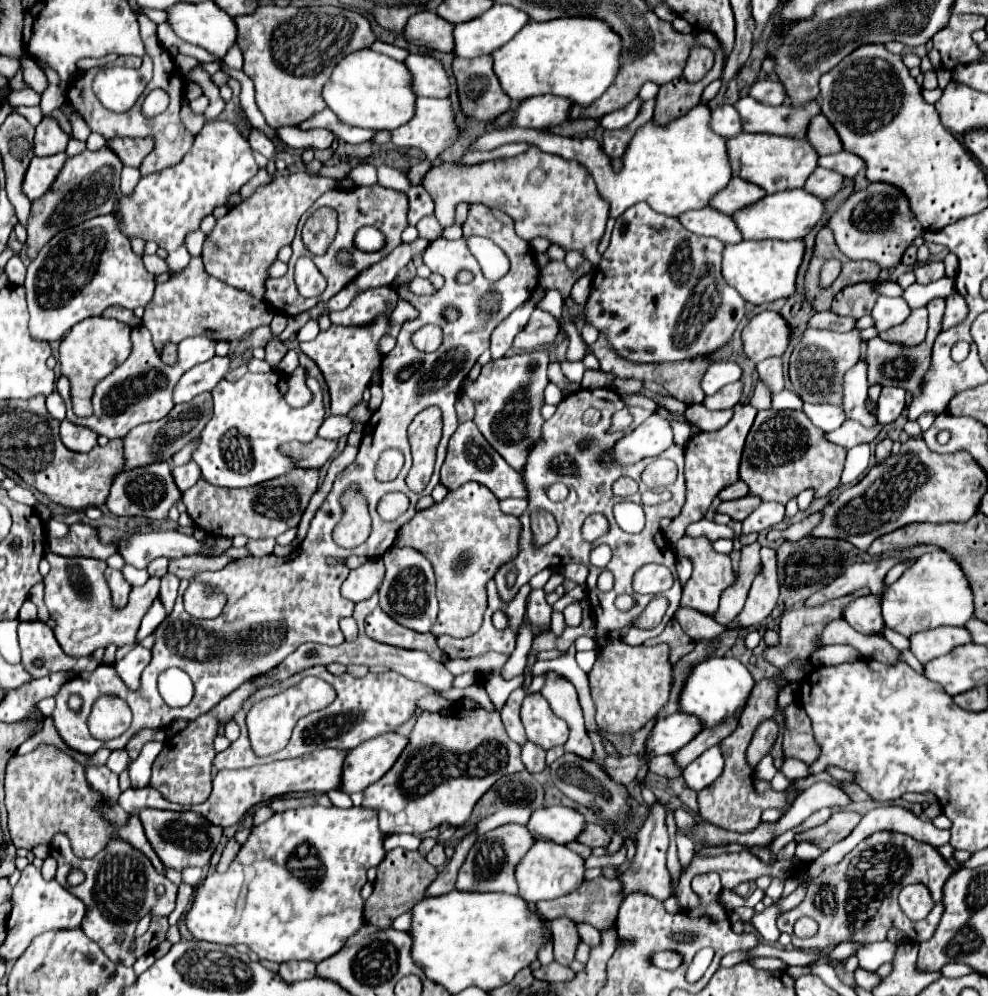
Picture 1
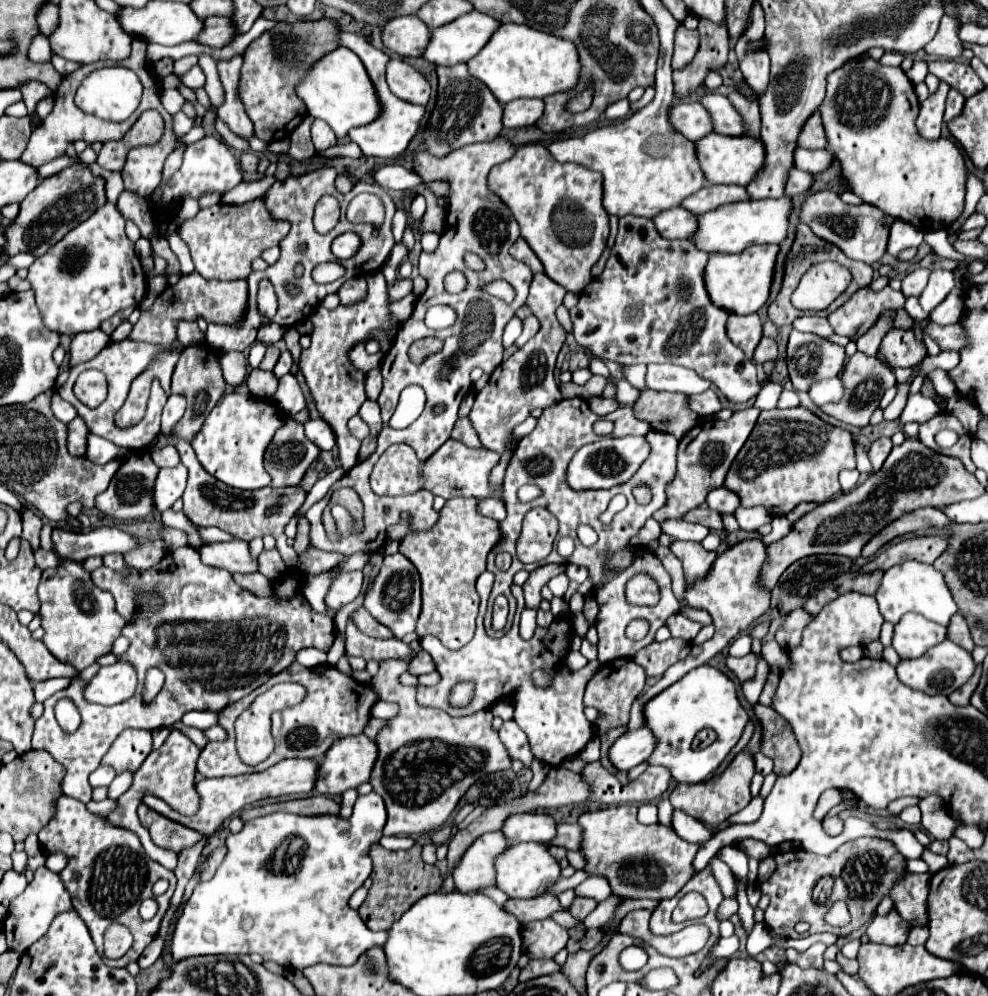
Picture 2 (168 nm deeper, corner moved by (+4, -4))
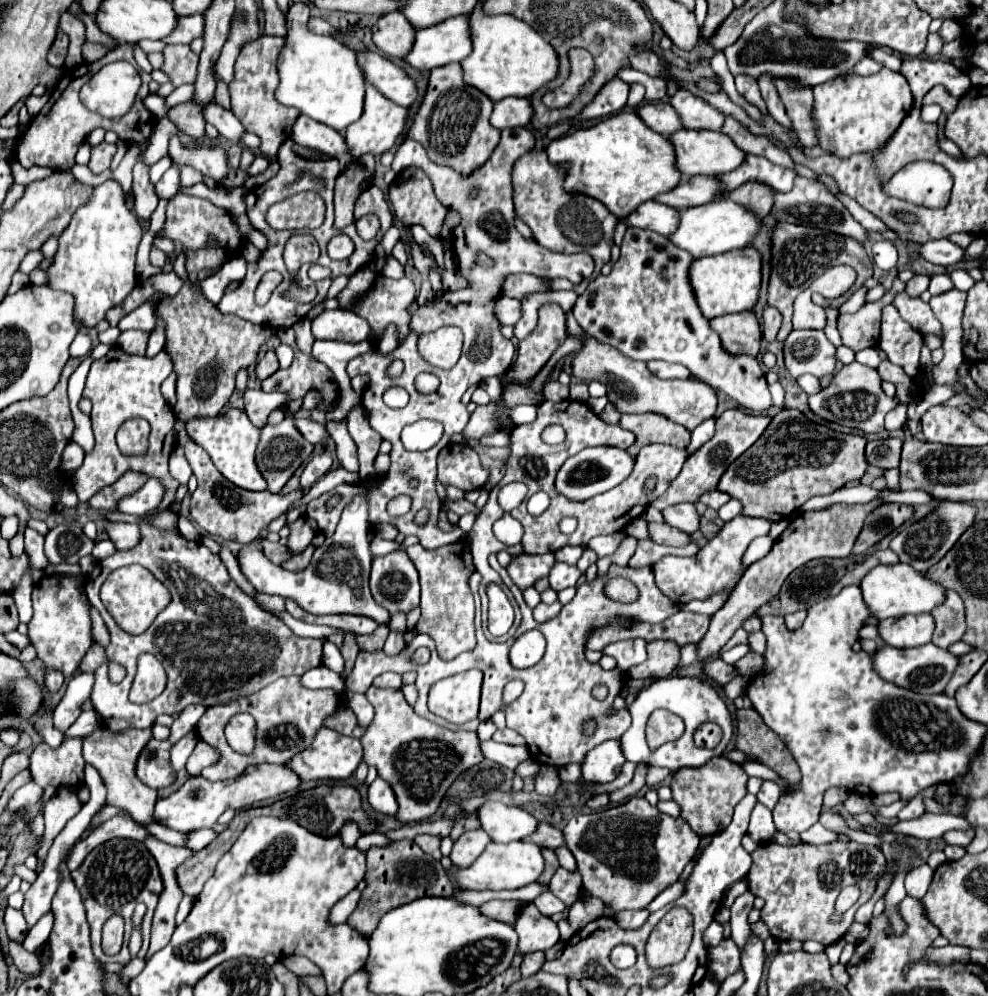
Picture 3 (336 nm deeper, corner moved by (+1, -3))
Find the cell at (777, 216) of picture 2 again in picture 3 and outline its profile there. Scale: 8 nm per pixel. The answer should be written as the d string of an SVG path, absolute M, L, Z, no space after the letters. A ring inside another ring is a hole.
M723 198L723 200L713 200L707 204L683 210L679 214L677 230L667 238L677 248L689 252L693 258L703 258L703 256L715 256L715 254L723 254L723 252L747 246L753 240L753 236L759 232L759 224L761 220L753 212L745 210L743 206L737 206L729 198Z

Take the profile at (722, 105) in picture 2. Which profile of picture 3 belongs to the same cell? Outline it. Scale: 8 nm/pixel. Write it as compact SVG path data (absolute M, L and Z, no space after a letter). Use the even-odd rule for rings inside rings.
M677 92L669 98L669 104L677 110L681 124L685 128L703 128L703 130L719 130L725 118L717 114L717 110L711 110L711 106L705 106L699 98L693 98L691 94Z

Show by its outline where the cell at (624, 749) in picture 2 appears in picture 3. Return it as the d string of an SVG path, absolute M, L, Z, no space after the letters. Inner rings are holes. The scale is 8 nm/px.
M609 740L589 750L581 762L583 782L611 782L621 772L625 756L621 754L619 740Z

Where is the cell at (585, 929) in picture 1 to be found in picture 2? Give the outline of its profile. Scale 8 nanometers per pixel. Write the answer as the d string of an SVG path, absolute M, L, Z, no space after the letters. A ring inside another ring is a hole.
M560 911L560 913L554 913L554 915L552 915L552 919L554 919L556 923L560 923L560 925L562 925L564 929L568 929L568 931L580 925L580 923L578 923L578 921L576 921L576 919L574 919L574 917L568 913L568 911Z

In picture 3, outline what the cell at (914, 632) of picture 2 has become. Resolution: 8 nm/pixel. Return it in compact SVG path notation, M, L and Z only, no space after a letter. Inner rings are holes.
M915 614L901 618L885 618L877 624L877 632L885 644L895 648L917 648L931 642L935 622L931 614Z

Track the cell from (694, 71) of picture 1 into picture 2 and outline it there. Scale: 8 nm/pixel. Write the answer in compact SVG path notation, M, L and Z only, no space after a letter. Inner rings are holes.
M684 25L676 31L676 43L674 43L674 57L672 57L672 69L684 69L690 65L700 49L700 35L698 31L690 31Z

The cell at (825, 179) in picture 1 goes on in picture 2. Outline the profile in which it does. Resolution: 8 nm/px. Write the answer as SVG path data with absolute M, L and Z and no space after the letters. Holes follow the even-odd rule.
M790 171L790 179L786 183L786 195L788 197L794 197L794 195L806 195L810 193L814 185L814 177L810 173L804 173L804 171Z

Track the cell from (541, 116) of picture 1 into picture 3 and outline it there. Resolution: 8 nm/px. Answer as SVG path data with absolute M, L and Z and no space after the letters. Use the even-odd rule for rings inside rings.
M503 98L501 102L495 102L493 114L491 114L491 126L493 128L515 128L515 126L527 126L529 118L533 116L533 108L529 106L527 98Z

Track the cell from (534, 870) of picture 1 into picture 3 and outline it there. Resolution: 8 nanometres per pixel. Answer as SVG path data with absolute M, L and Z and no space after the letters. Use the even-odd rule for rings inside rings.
M491 842L469 868L451 866L449 876L455 882L455 886L461 890L513 890L535 882L543 866L545 862L539 846L527 842L509 842L509 844Z

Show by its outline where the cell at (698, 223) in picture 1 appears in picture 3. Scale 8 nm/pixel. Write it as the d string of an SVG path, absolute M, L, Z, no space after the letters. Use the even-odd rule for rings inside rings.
M649 200L649 202L643 202L637 210L633 210L633 214L625 218L625 222L627 226L635 226L635 228L657 232L661 236L669 236L671 230L677 228L677 210L665 204L659 204L655 200Z

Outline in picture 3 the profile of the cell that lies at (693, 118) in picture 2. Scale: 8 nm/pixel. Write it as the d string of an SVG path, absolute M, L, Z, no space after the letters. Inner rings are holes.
M663 100L643 102L641 106L637 106L637 116L645 122L645 126L649 126L651 130L659 132L665 138L671 134L671 130L683 128L681 120L677 118L677 112Z

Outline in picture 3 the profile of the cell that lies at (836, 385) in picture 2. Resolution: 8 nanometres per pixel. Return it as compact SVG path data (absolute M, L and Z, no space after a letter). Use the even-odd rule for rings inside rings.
M801 374L801 376L797 378L797 384L799 384L807 394L815 394L817 390L821 390L819 378L813 376L813 374Z

